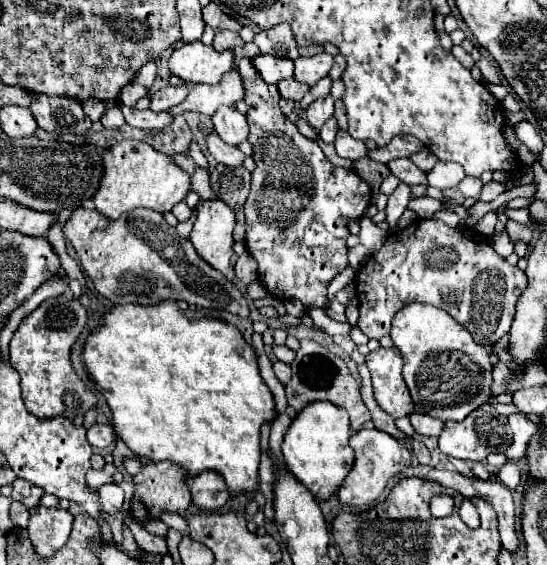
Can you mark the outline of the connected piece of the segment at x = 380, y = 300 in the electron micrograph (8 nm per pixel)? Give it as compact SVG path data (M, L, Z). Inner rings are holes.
M417 220L411 226L393 232L383 248L375 254L369 256L369 260L361 266L357 272L357 294L359 294L359 328L365 336L369 338L383 338L389 336L391 330L391 320L409 302L427 302L435 308L441 308L449 312L461 326L469 330L473 340L481 346L491 346L495 344L503 334L509 332L513 316L515 316L515 304L517 298L525 290L525 274L517 268L511 266L505 258L497 256L493 246L479 238L483 234L471 232L465 228L451 228L443 224L441 220Z

